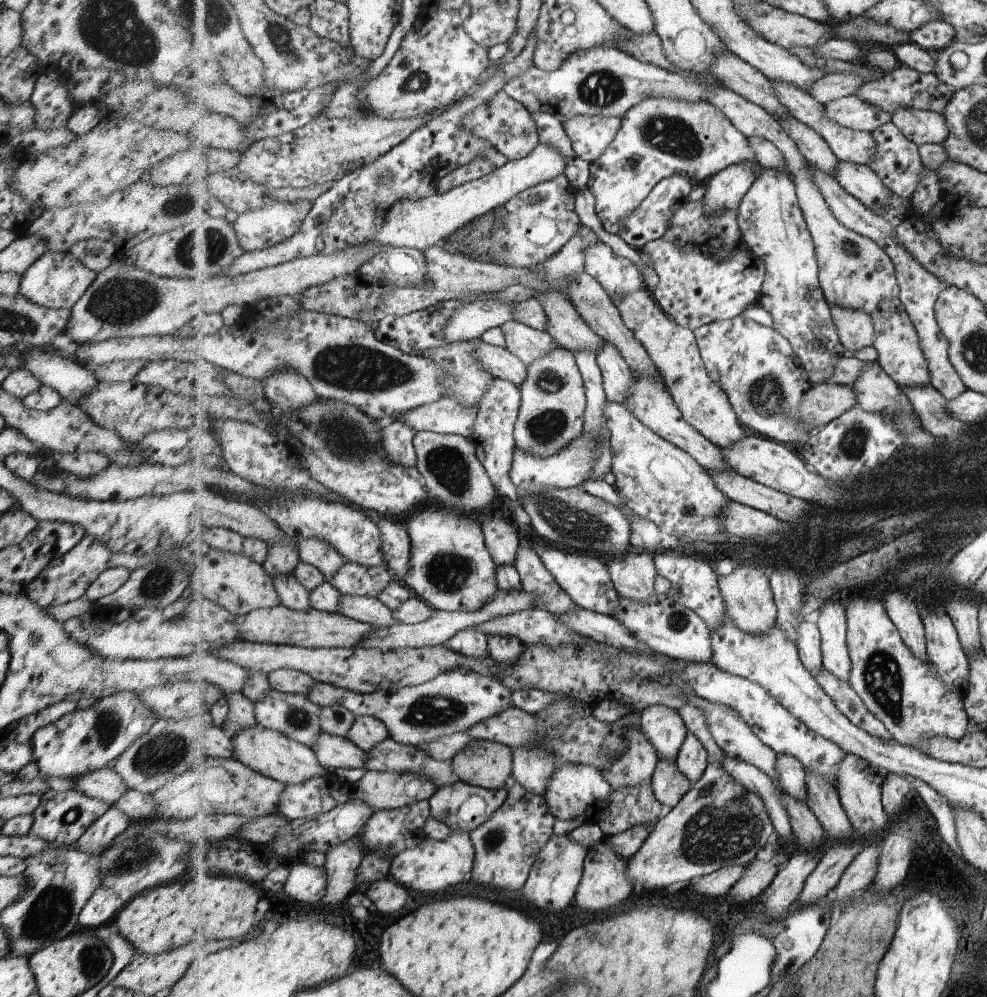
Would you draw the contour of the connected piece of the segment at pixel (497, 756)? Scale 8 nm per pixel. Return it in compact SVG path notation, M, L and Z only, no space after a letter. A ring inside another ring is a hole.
M483 741L485 753L477 756L471 746L461 749L451 760L452 770L458 779L479 785L488 789L498 789L505 786L507 778L513 776L514 753L510 746L495 741Z

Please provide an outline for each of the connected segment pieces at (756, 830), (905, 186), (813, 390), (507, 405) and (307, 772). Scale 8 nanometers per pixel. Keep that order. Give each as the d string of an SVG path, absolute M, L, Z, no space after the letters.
M687 703L678 709L679 714L686 722L689 732L696 734L705 745L710 758L710 765L704 775L692 785L692 789L685 794L676 807L669 808L652 827L649 838L641 846L641 850L629 860L628 877L635 883L642 885L643 890L665 890L677 882L693 880L695 876L705 875L718 871L723 867L733 865L749 865L755 860L759 848L767 842L773 842L775 836L774 822L767 810L766 802L761 795L747 790L742 783L735 781L722 767L725 752L715 740L714 734L708 725L705 710L693 703Z
M893 122L880 126L872 135L876 138L878 151L869 159L867 165L882 178L885 186L893 193L902 197L913 197L924 173L920 147L910 141Z
M833 382L813 384L798 408L798 418L809 429L821 428L858 403L853 386Z
M494 377L478 408L480 411L474 426L475 436L471 440L477 444L478 457L493 479L494 485L500 490L499 494L504 493L512 496L513 488L509 486L509 476L516 447L514 430L520 413L521 401L520 387L510 380Z
M261 724L239 731L231 736L234 746L234 758L251 767L251 770L266 777L281 781L286 785L296 785L313 777L318 777L325 770L319 762L316 752L306 744L289 738L285 733L268 729Z

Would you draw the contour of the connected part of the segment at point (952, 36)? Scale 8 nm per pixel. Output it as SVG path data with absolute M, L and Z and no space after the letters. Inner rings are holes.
M937 19L917 28L910 34L910 38L926 51L936 53L956 40L956 32L948 22Z

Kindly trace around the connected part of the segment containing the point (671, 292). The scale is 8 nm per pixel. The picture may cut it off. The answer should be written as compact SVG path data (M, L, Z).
M664 237L651 240L640 251L649 255L658 283L652 295L661 309L681 326L696 331L706 324L732 319L745 309L759 304L766 277L764 260L746 244L737 246L725 261L693 251L685 252L679 244Z

